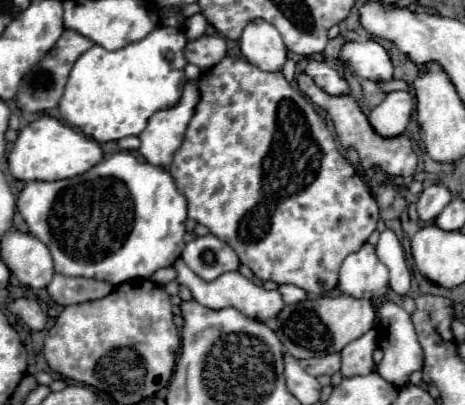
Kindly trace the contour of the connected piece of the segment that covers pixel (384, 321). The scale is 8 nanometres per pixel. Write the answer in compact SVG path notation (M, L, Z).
M384 303L384 305L380 305L378 341L380 341L380 349L384 351L384 357L382 357L382 361L378 365L378 373L388 383L392 383L396 387L402 387L402 385L408 383L408 379L410 379L410 375L414 371L422 371L424 353L422 353L422 347L420 347L420 343L416 339L410 315L400 305L396 305L396 303Z

